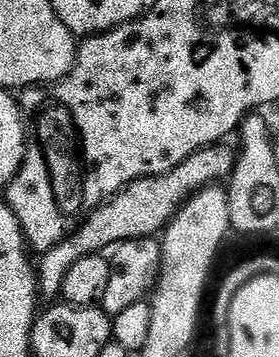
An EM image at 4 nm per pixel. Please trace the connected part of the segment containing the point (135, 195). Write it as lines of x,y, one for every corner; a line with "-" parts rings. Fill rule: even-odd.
215,145
205,147
184,160
179,167
172,169
163,175
149,175
143,179
132,181
118,195
113,195
105,203
101,203
95,211
90,212
85,219
82,220
81,226
69,235
64,241
60,241
52,249
41,252
40,258
37,260
36,270
38,272
38,294
43,300
54,301
62,294
62,282
64,277
68,277
68,269
72,269
72,265
76,265
76,261
80,261
80,257
85,255
96,255
105,252
108,249
114,249
119,244
128,242
130,239
149,239
157,236
165,231
174,214
182,208
190,196
197,191
203,191
205,187
212,187
221,184
223,181
229,180
230,175
234,172
234,161
236,155
232,150
229,151
226,145

